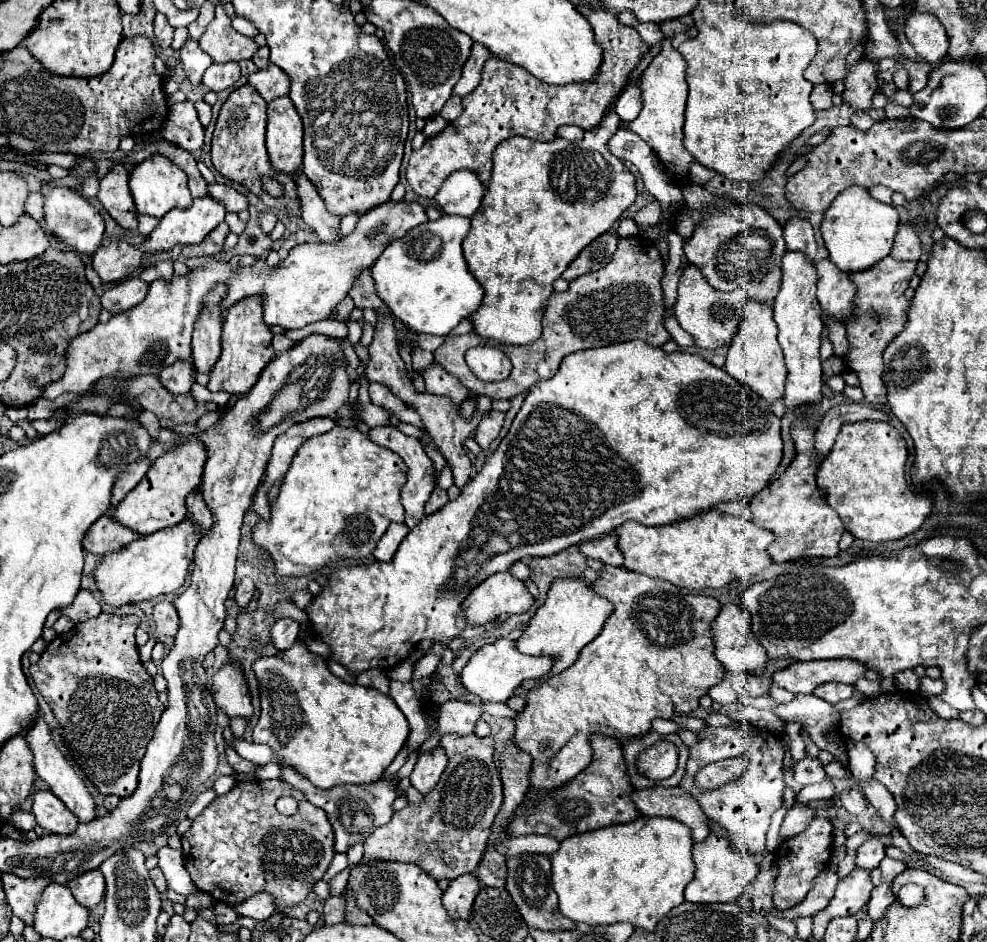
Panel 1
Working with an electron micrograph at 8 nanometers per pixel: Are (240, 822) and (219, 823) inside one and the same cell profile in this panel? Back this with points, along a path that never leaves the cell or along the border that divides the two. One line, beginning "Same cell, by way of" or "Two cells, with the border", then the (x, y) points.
Same cell, by way of (229, 816)

